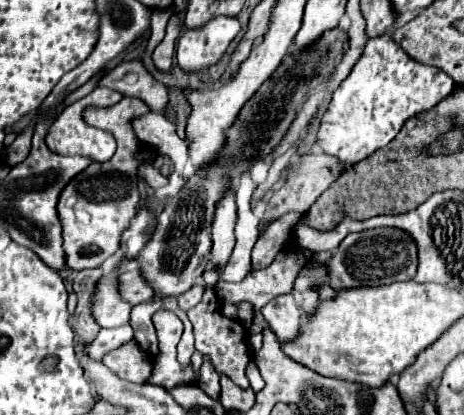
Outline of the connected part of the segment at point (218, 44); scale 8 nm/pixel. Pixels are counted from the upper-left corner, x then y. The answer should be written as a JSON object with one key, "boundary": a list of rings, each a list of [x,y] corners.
{"boundary":[[[213,17],[205,25],[185,29],[177,41],[177,63],[183,69],[201,69],[217,63],[239,33],[237,17]]]}

